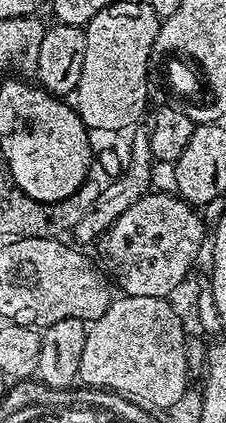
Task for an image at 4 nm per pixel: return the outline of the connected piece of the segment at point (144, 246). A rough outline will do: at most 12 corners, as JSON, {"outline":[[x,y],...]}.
{"outline":[[150,191],[98,239],[125,297],[163,297],[205,248],[183,197]]}

